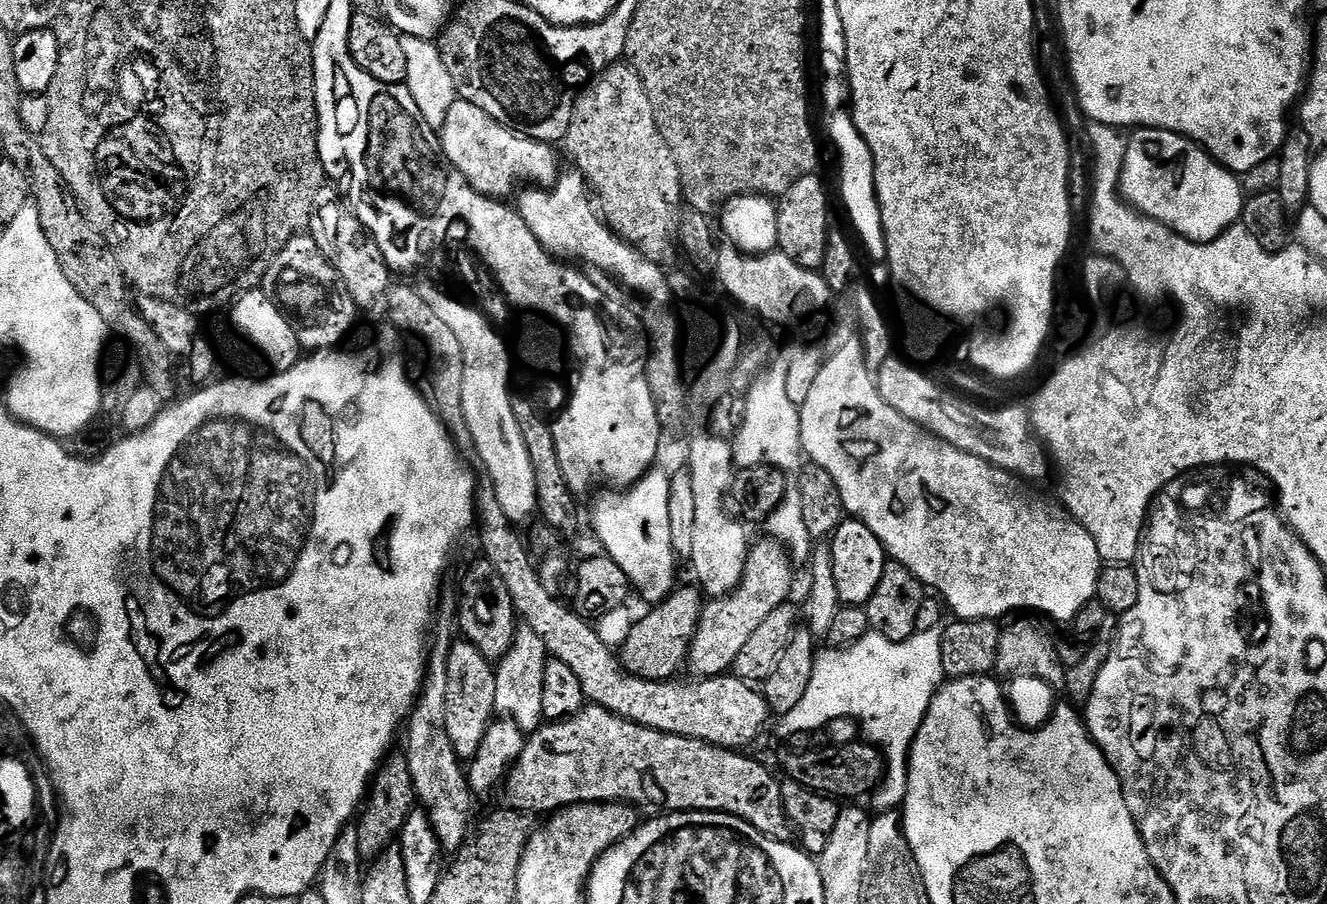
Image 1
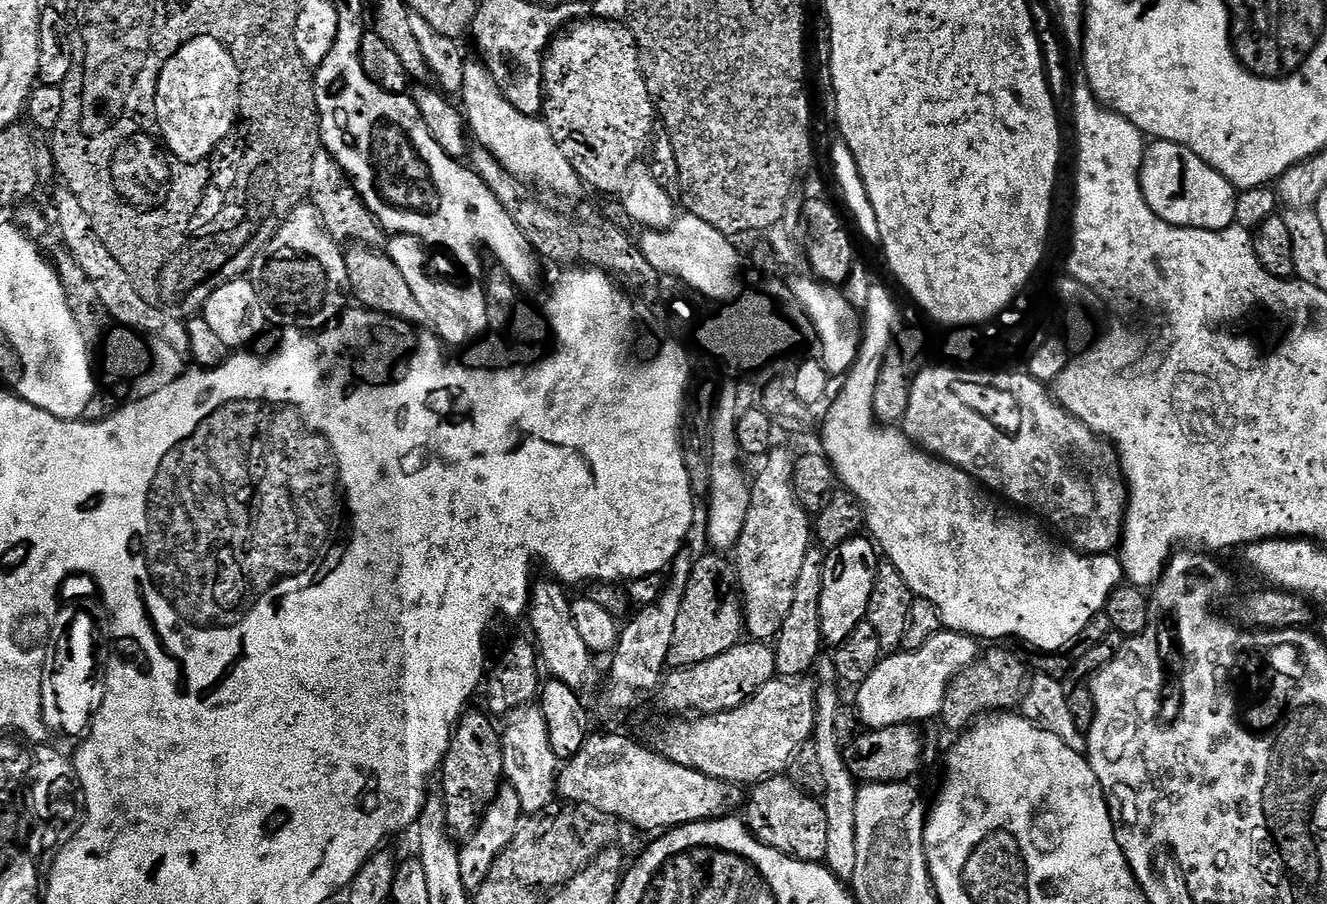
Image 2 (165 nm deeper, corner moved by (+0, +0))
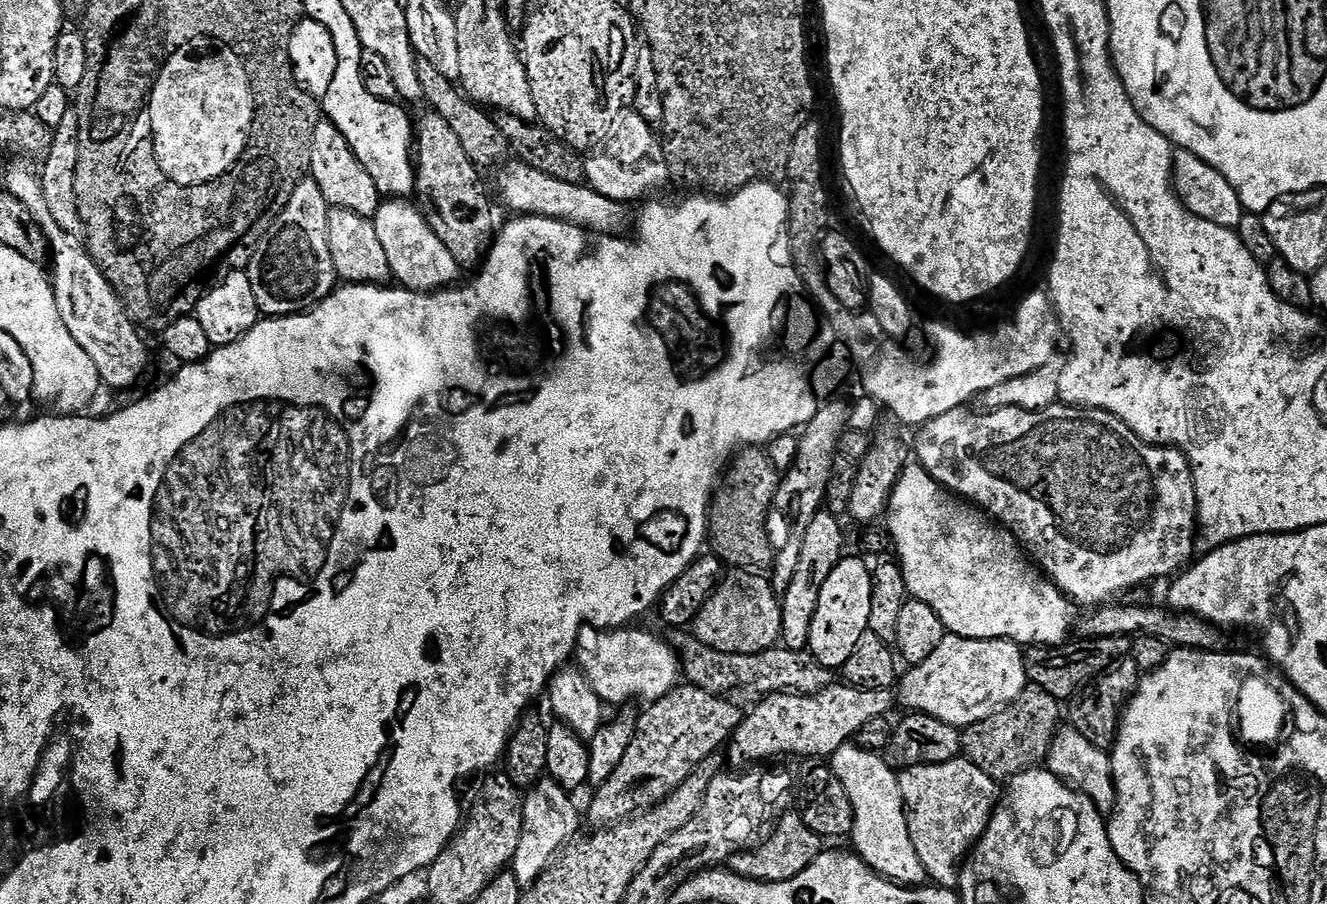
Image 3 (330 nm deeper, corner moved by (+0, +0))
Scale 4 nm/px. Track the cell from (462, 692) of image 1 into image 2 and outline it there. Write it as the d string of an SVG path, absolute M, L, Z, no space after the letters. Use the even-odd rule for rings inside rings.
M465 711L452 734L448 753L444 755L442 795L448 826L451 835L456 838L468 838L475 832L481 818L486 814L486 810L492 805L502 787L504 742L501 729L499 727L496 729L492 723L494 723L493 717L487 711Z

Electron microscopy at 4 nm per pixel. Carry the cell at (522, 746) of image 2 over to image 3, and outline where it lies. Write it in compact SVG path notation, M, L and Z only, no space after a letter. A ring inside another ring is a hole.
M550 778L537 782L524 796L524 817L522 818L522 842L514 854L510 870L516 875L521 886L531 886L547 868L551 868L562 849L577 835L576 827L581 826L582 816L576 813L569 793Z

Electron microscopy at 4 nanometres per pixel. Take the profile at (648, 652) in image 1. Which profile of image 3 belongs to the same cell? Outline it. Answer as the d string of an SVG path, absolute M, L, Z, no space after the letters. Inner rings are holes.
M732 570L721 579L712 597L698 610L691 631L706 646L722 654L758 654L781 643L781 597L763 575Z

